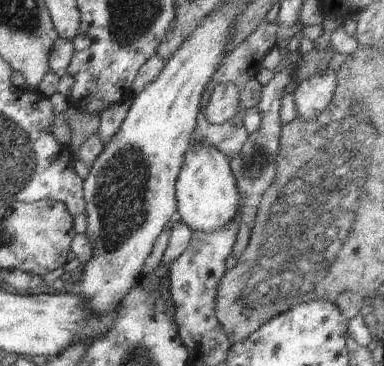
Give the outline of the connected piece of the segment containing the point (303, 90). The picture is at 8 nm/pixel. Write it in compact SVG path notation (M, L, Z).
M329 68L298 84L294 90L297 117L316 119L329 106L337 85L336 72Z

